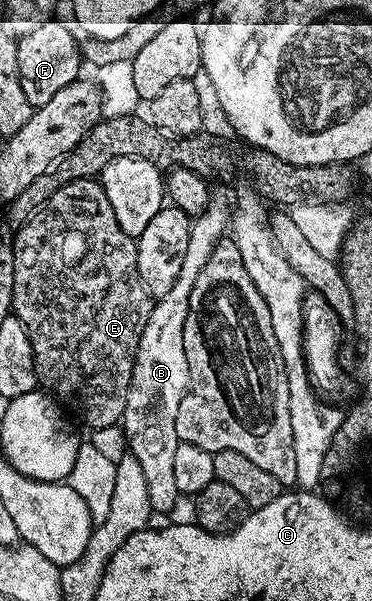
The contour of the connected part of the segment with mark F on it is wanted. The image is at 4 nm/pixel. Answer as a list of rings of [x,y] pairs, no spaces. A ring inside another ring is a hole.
[[[59,17],[47,19],[33,28],[28,35],[18,40],[17,73],[21,81],[21,90],[34,109],[45,105],[60,89],[65,89],[73,80],[80,78],[81,47],[75,35],[59,20]]]

